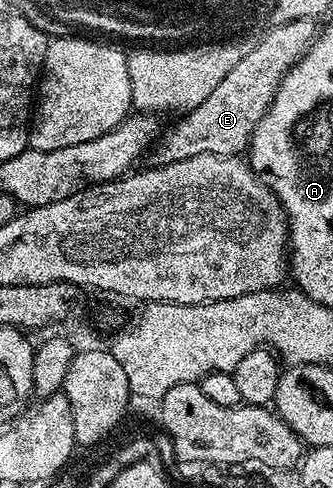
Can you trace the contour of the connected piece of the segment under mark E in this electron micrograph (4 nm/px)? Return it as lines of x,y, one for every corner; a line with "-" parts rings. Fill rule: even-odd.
300,18
274,25
274,30
267,31
250,50
246,49
242,53
239,64
235,64
235,68
231,68
231,72
227,72
227,76
219,80
215,92
211,92
211,96
203,100
203,104
199,104
193,110
184,111
178,117
181,119
166,134
164,131
154,141
147,154
148,161
151,160
150,163
153,166
166,166
175,164
179,160
187,160
191,156
203,156
204,154
227,156
228,158
244,155
249,149
249,142
253,138
259,120
263,120
263,116
269,110
269,105
273,102
275,92
281,86
283,76
305,55
305,51
313,43
315,37
315,26
313,30
313,25
315,22
311,18

